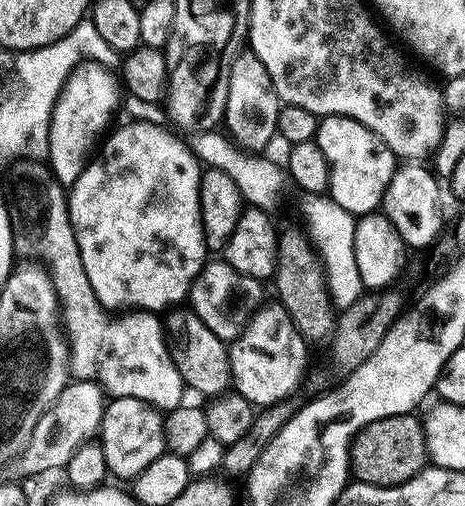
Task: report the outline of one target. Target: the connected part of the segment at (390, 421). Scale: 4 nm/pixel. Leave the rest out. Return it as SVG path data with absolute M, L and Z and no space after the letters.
M416 415L388 416L371 422L351 441L349 462L351 472L358 481L370 486L395 487L408 482L423 472L427 464L425 429Z

